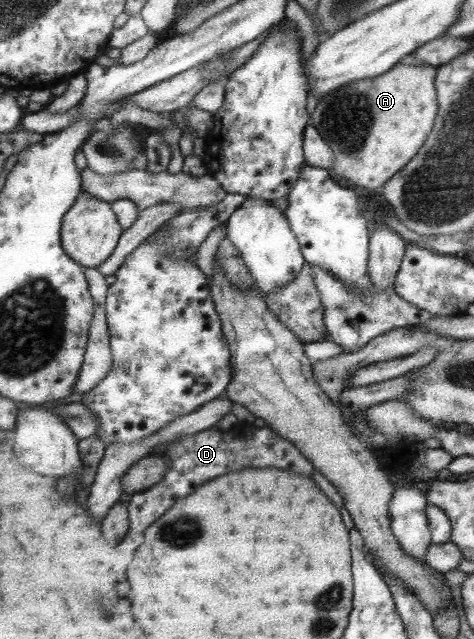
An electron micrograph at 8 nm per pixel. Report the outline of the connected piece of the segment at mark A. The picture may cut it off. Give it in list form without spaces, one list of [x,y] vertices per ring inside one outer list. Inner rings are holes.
[[[403,61],[382,75],[333,89],[317,99],[309,115],[309,124],[333,151],[329,173],[345,185],[379,189],[417,153],[435,124],[439,111],[436,69]]]

